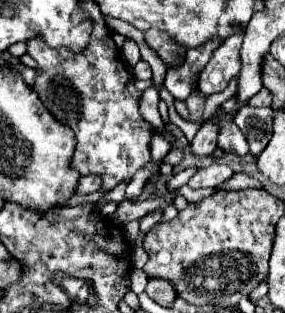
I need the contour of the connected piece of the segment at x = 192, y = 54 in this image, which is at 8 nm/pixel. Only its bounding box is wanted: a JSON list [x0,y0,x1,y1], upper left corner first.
[164,40,221,100]

